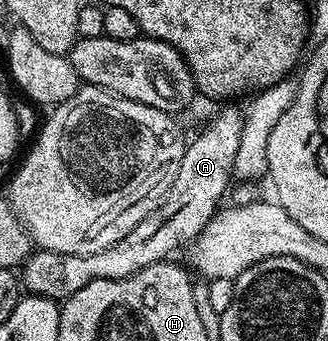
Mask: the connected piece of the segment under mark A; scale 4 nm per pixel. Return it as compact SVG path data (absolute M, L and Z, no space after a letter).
M228 107L225 111L220 111L208 124L204 127L204 132L197 137L196 140L189 142L185 146L182 153L182 165L178 165L178 177L174 177L174 185L170 185L170 189L166 193L166 197L152 210L150 213L146 213L146 217L142 217L142 221L138 221L138 225L134 229L130 229L130 233L126 233L126 237L122 237L122 241L114 241L114 245L106 245L106 249L102 249L98 253L90 253L89 255L63 255L62 253L54 253L53 251L42 251L39 249L33 250L32 254L24 260L22 264L22 287L25 292L33 295L41 295L47 299L54 299L57 301L63 301L68 299L74 293L78 293L78 289L82 289L86 285L90 285L90 281L95 279L125 279L130 277L134 273L138 273L138 269L146 269L146 265L154 265L155 263L165 262L169 257L175 253L179 247L187 248L199 235L202 233L202 229L206 229L206 225L212 218L215 217L218 208L221 206L220 198L224 195L224 190L228 187L228 182L233 182L234 179L234 157L238 157L238 141L241 140L242 125L244 124L244 116L241 108Z

